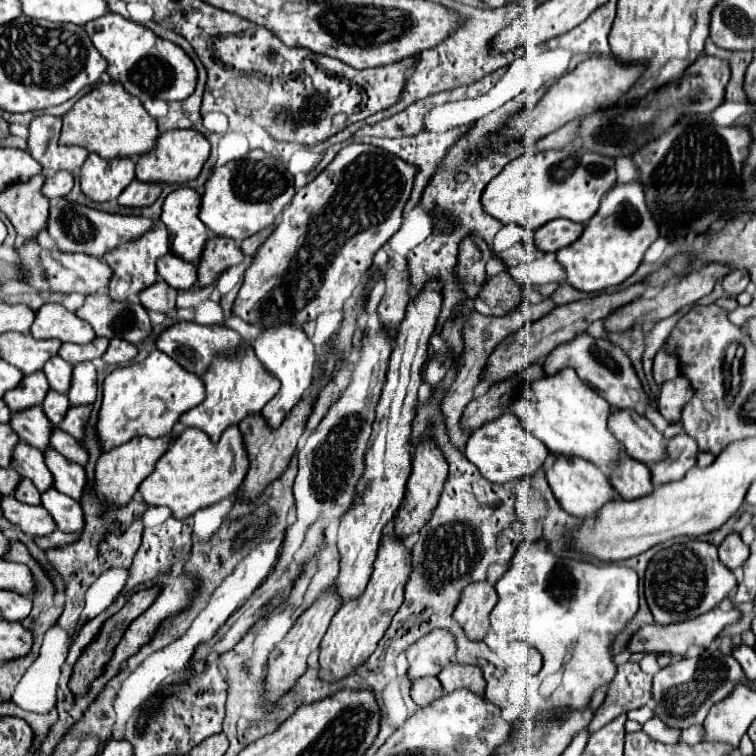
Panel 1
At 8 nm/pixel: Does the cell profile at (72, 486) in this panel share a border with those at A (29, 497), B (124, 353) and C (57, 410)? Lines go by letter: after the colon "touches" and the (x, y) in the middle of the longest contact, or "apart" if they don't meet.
A: apart
B: apart
C: apart

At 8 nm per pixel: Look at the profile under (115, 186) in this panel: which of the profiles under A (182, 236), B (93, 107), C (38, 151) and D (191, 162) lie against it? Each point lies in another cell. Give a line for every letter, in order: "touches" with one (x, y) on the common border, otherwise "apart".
A: apart
B: touches (111, 158)
C: touches (84, 160)
D: touches (134, 168)

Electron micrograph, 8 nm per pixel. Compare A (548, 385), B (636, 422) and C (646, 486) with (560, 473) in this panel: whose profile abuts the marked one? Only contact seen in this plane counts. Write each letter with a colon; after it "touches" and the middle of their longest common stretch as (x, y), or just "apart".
A: touches (585, 460)
B: apart
C: touches (609, 481)

